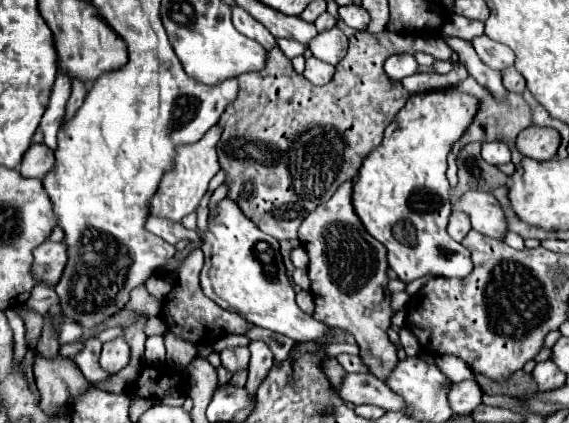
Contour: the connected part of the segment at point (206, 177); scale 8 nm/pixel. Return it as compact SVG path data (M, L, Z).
M215 124L211 126L205 136L195 142L195 144L181 144L175 148L175 162L173 168L167 170L161 178L161 186L157 190L157 194L151 200L151 214L153 216L161 216L161 218L169 218L179 222L183 216L195 212L195 208L199 206L199 200L203 198L203 194L207 192L209 180L219 172L219 160L217 160L217 142L221 138L221 126Z

